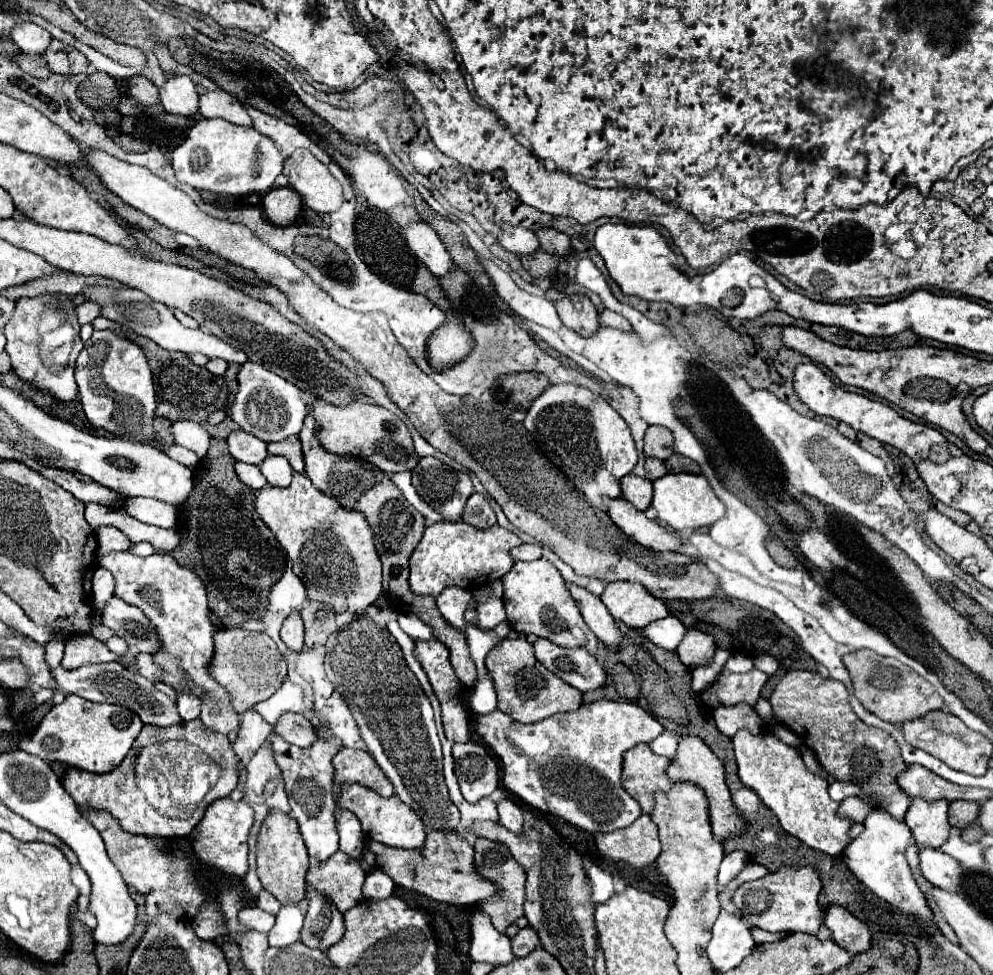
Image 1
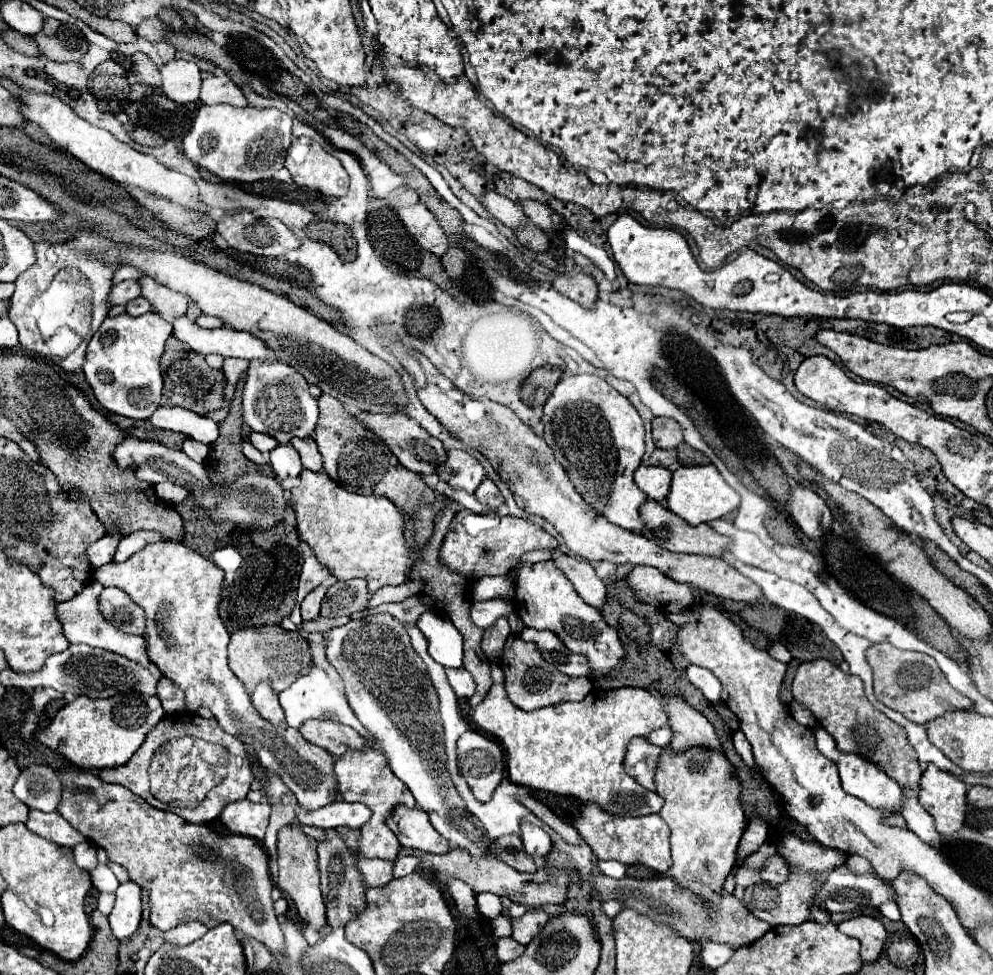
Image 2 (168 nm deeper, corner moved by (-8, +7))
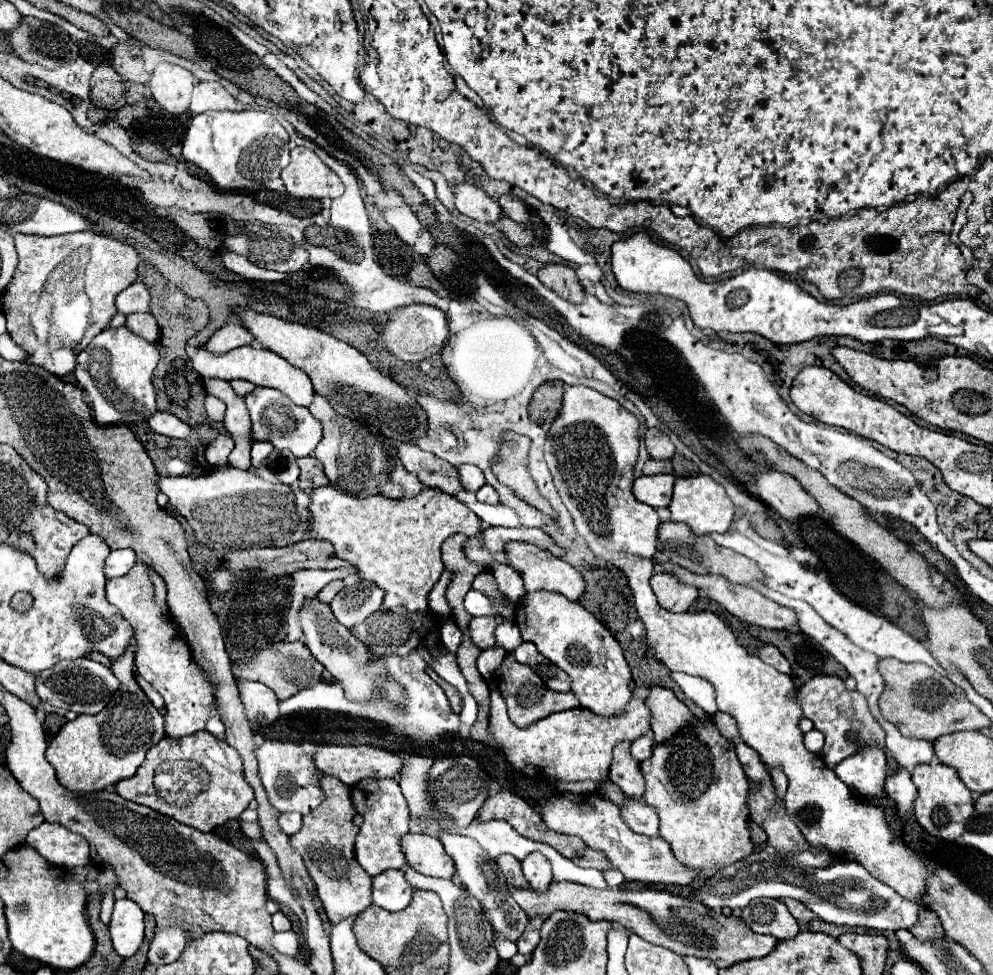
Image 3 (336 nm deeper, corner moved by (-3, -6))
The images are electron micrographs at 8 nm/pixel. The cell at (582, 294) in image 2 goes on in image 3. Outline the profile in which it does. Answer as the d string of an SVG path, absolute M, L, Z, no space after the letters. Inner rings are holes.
M546 264L538 270L538 280L546 284L550 290L554 290L564 300L578 304L584 300L584 288L580 286L574 268L566 264Z

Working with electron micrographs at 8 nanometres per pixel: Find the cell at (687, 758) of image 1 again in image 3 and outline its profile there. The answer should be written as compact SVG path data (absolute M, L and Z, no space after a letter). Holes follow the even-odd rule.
M648 686L648 698L644 702L650 708L650 728L656 742L666 740L666 736L672 736L672 732L686 728L686 724L694 720L694 714L674 696L670 688Z

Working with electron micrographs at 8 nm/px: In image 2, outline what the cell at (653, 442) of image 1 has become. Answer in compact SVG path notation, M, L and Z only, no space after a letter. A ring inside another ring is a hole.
M655 417L653 419L653 443L659 449L675 449L683 443L681 427L675 419L669 417Z

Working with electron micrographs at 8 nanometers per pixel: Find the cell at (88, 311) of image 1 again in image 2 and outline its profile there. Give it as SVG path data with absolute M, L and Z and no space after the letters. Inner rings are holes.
M121 281L119 285L115 285L109 293L109 305L115 307L115 305L127 305L131 299L139 297L141 295L141 289L137 285L137 281Z

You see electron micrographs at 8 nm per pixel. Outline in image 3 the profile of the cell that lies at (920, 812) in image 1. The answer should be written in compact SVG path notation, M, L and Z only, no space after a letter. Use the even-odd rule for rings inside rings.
M918 764L912 772L912 782L918 788L918 796L914 800L914 816L920 826L936 838L956 840L962 836L966 828L966 820L974 812L974 798L966 784L960 780L956 768L946 764Z

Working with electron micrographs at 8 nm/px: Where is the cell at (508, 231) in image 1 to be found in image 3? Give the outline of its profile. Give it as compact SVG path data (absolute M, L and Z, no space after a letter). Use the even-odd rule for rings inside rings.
M460 182L454 186L454 204L460 214L474 218L478 222L494 224L502 216L502 208L494 198L490 198L480 186L470 182Z

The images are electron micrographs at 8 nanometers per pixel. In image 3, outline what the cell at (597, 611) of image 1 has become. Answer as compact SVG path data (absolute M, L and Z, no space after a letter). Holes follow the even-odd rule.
M506 542L504 554L506 554L508 566L512 566L516 572L520 572L526 592L550 590L550 592L564 594L568 600L578 600L580 594L586 588L586 582L584 582L582 574L574 566L570 566L568 562L556 558L552 552L542 550L542 548L534 546L534 544L528 544L528 542Z

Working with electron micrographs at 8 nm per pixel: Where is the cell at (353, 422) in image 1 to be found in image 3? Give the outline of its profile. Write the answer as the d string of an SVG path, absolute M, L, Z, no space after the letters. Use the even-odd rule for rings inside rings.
M398 444L396 448L404 468L420 476L420 482L424 486L442 488L446 494L456 494L464 490L464 486L460 484L458 470L446 460L420 450L416 444Z

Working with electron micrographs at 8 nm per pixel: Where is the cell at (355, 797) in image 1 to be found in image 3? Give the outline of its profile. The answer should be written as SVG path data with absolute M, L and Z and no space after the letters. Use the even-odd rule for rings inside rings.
M406 834L402 838L402 850L408 864L426 876L452 880L456 868L454 860L446 854L442 842L428 834Z

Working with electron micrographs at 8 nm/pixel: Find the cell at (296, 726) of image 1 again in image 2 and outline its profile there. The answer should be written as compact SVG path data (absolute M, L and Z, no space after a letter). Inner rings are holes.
M309 719L301 725L299 731L307 741L327 749L333 755L333 759L339 759L343 751L347 751L349 747L353 749L367 747L365 739L355 729L329 719Z

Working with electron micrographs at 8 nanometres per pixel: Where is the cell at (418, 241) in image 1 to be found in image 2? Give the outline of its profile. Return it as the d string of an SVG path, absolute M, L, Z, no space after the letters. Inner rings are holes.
M423 203L407 207L407 209L401 209L399 217L401 217L403 225L407 227L407 231L415 237L415 241L423 249L431 251L437 257L441 257L449 249L447 235L443 233L443 229L437 223L435 215Z

